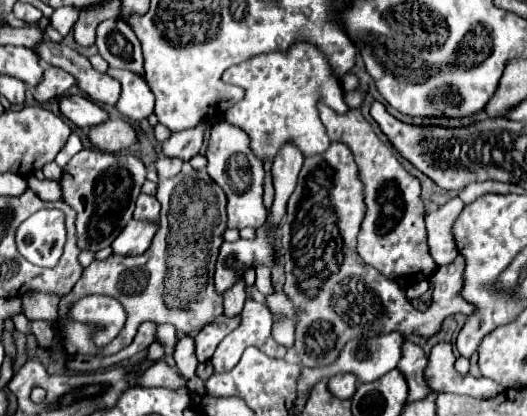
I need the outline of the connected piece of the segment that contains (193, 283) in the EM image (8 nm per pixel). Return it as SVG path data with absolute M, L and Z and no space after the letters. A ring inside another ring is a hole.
M183 170L175 178L159 180L157 200L161 202L161 220L151 248L135 258L111 254L103 262L93 260L91 266L83 270L83 276L71 294L59 302L57 319L61 320L67 318L71 306L83 296L111 296L119 300L127 312L123 330L105 348L97 348L92 341L89 325L73 320L63 322L61 342L67 354L117 354L131 344L135 330L143 322L173 324L179 336L189 336L215 322L215 318L223 314L223 296L219 296L213 286L215 262L223 244L223 232L227 230L227 198L223 190L209 178L205 170ZM189 246L193 250L189 250Z

